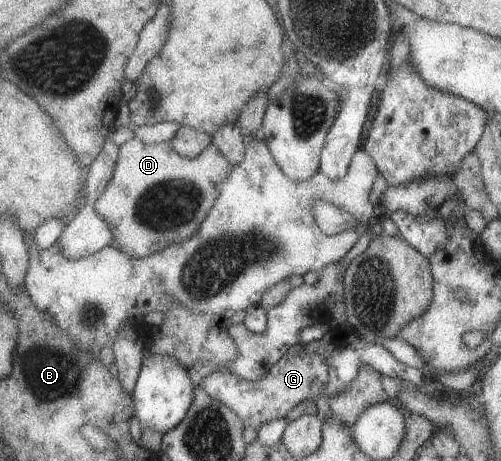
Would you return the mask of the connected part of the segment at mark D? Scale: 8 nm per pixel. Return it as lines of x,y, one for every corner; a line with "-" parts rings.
135,137
120,144
112,177
94,201
96,215
100,216
112,233
110,246
128,257
141,258
162,251
170,243
190,239
212,209
218,197
218,185
230,175
230,169
230,163
212,141
196,157
191,158
178,155
168,141
142,143

